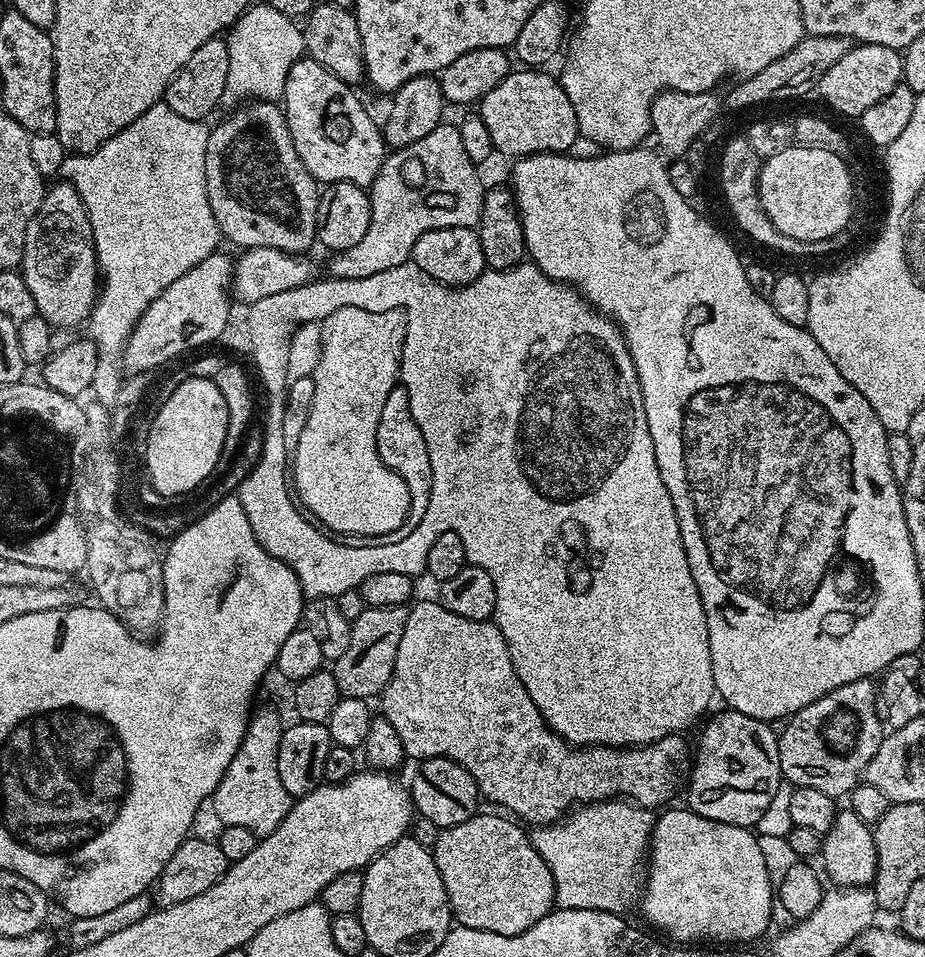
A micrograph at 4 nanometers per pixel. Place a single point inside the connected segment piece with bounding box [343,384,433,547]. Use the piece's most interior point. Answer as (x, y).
(400, 443)

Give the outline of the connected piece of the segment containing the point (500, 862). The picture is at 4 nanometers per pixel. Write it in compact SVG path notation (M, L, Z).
M477 814L466 822L458 822L458 826L441 828L437 842L430 851L442 874L452 914L459 927L517 936L530 930L534 922L553 911L556 904L556 880L550 874L550 866L546 866L542 854L538 854L532 845L531 835L515 819L504 816Z

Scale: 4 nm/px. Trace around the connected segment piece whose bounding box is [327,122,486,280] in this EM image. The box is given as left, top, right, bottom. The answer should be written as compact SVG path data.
M442 122L426 138L418 138L418 142L410 142L410 146L402 146L389 151L384 157L384 165L378 170L376 181L370 186L370 226L362 242L350 246L350 250L342 250L331 257L327 275L333 280L353 280L354 278L370 278L370 274L382 274L382 270L390 270L393 266L402 266L406 258L411 257L414 242L430 230L443 228L476 228L480 223L482 202L486 184L480 181L481 169L466 154L462 147L462 134L455 123Z

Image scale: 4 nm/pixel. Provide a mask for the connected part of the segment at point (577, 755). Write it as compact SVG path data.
M436 598L418 600L408 608L402 642L398 642L398 658L394 658L394 674L378 700L379 711L394 726L398 738L402 738L405 757L413 756L413 761L419 762L445 756L458 762L474 778L476 789L487 803L489 800L509 808L504 810L528 826L553 825L573 806L613 798L660 810L685 791L692 775L694 748L683 740L683 735L658 738L653 743L630 748L569 744L545 722L530 694L526 694L526 686L522 686L514 670L506 638L502 638L495 622L462 618L446 610Z

